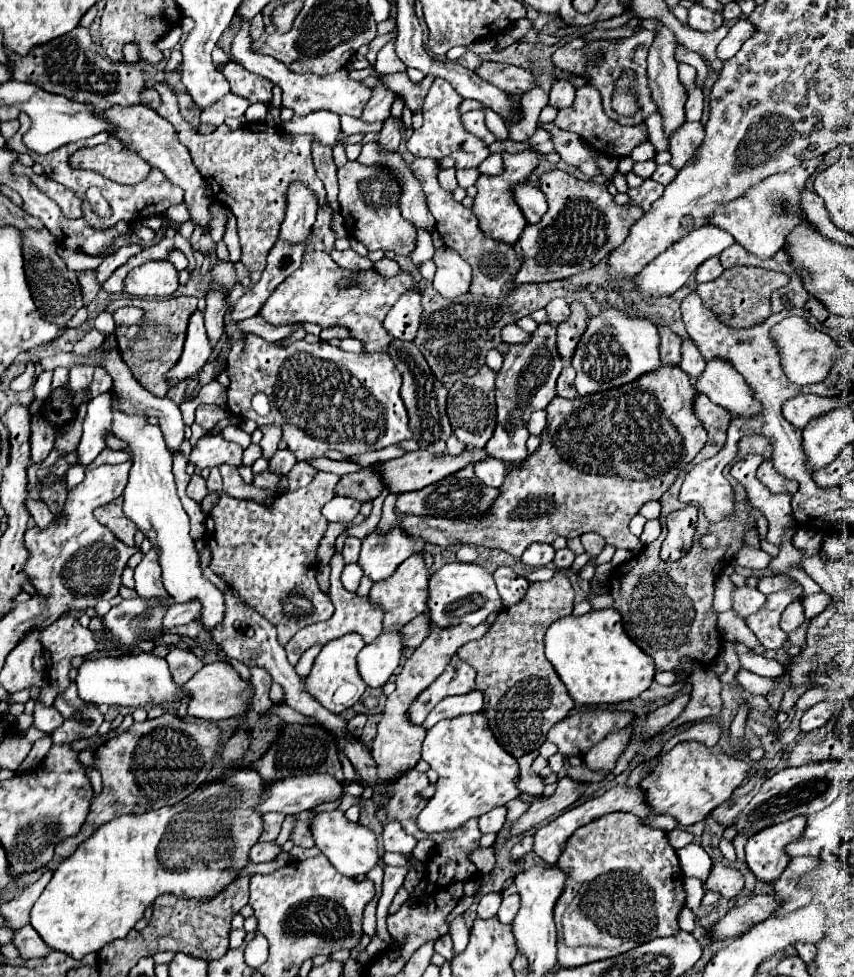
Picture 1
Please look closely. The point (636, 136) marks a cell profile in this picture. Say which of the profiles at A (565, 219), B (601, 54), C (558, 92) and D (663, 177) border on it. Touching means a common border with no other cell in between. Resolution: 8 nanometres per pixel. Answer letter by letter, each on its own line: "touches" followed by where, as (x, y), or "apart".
A: apart
B: touches (605, 111)
C: touches (571, 103)
D: apart

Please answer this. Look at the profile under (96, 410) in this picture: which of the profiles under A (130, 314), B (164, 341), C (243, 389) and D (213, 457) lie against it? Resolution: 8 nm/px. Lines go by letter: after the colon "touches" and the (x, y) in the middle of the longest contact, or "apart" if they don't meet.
A: apart
B: apart
C: apart
D: apart

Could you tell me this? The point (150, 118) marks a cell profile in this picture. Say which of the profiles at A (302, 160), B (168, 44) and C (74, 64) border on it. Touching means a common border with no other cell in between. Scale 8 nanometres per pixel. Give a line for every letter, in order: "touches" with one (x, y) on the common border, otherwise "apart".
A: touches (188, 151)
B: apart
C: touches (121, 107)

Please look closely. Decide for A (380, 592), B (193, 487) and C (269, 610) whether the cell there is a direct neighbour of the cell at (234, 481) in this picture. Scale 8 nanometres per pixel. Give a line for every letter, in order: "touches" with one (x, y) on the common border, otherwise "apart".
A: apart
B: apart
C: touches (249, 498)

